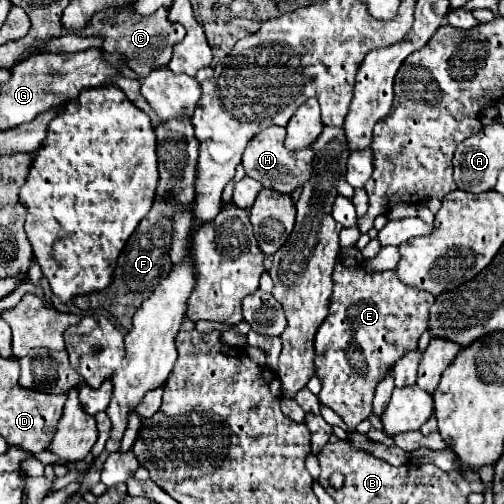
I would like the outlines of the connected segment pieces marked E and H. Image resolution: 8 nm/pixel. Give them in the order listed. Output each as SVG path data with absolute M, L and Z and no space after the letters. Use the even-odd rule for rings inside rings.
M338 257L330 315L316 333L316 377L322 383L320 403L340 415L348 427L356 427L368 419L378 381L400 355L418 347L434 301L428 291L404 285L396 277L396 271L366 273L364 265L344 267Z
M268 127L260 131L242 153L242 165L248 177L262 183L262 187L276 191L278 195L292 195L298 187L302 187L310 175L312 175L312 163L314 163L314 149L300 149L300 151L288 151L284 147L286 129L284 127Z

